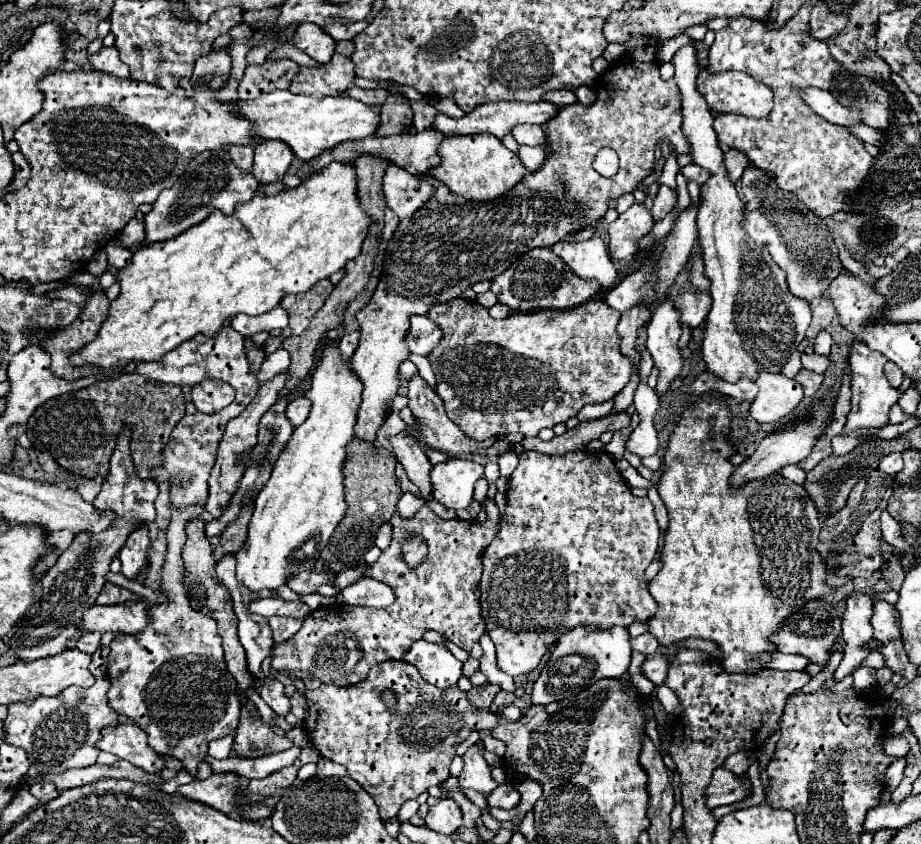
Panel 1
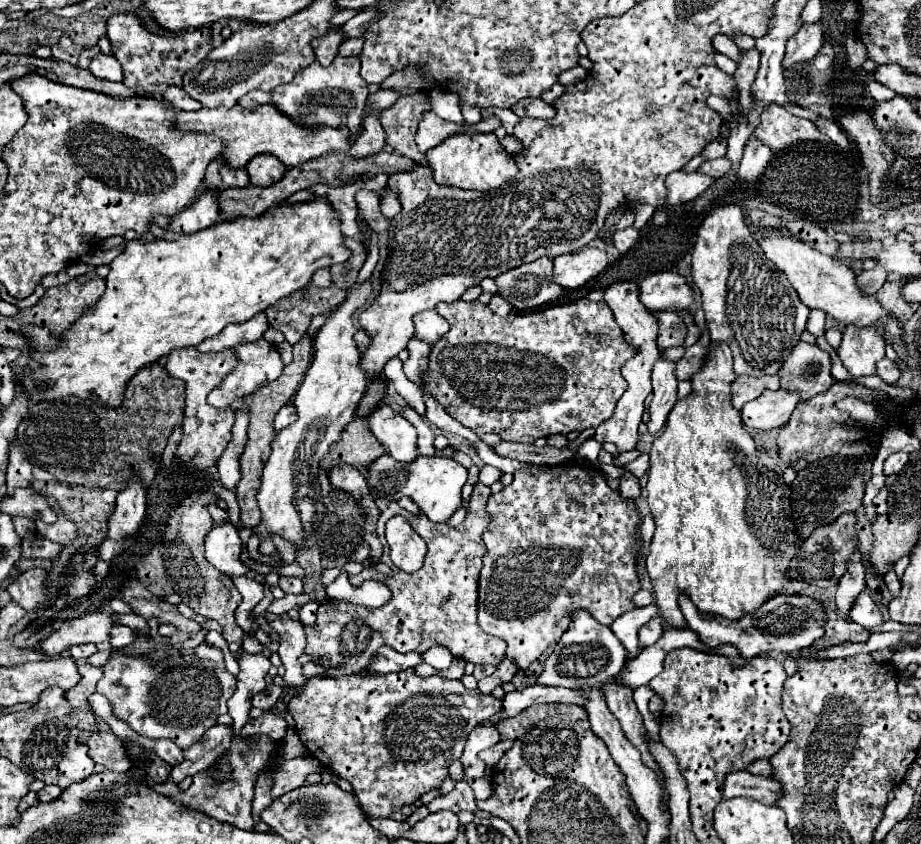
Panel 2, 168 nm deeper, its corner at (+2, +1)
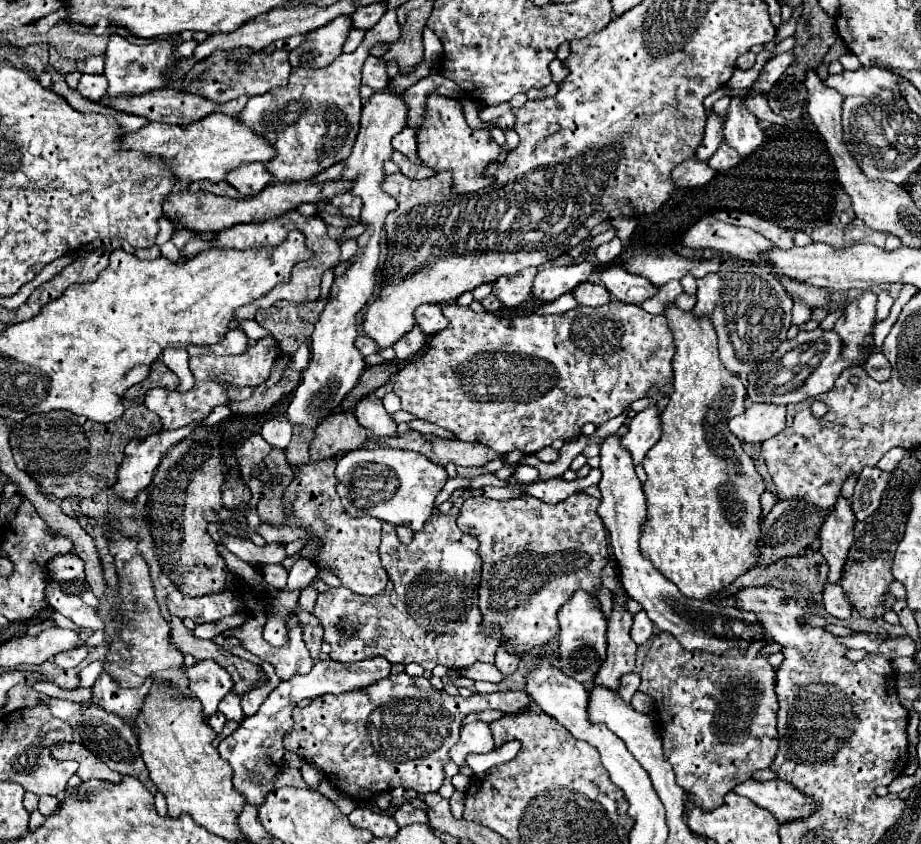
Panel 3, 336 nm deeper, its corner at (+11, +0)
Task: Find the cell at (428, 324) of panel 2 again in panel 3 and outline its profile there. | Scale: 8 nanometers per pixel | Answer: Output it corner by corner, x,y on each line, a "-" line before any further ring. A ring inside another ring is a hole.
422,304
416,310
416,322
422,326
424,334
436,334
448,326
448,318
442,314
440,304

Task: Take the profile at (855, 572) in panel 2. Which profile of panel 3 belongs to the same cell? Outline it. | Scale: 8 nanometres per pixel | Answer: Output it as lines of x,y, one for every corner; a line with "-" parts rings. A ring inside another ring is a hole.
842,494
836,498
836,504
822,522
820,542
820,552
830,566
828,582
840,582
844,558
854,542
854,514
850,508
850,500

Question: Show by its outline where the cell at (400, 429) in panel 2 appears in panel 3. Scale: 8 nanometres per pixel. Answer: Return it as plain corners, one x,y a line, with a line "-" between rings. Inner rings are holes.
374,392
366,394
358,404
356,404
356,418
360,426
368,430
368,434
376,434
380,438
390,438
396,434
396,422
388,416
388,412
382,406
382,400
376,398

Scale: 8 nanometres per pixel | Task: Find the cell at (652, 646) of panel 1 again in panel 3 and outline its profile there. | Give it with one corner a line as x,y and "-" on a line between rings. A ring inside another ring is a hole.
638,612
634,616
634,624
632,624
632,630
630,630
630,636
632,640
640,646
640,644
646,644
652,636
654,636
654,626
652,622
648,622
648,616
644,612

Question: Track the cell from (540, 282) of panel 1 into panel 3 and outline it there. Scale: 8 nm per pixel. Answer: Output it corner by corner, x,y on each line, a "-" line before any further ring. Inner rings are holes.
526,268
516,276
504,276
498,278
492,284
492,292
498,296
498,300
504,306
518,306
524,300
530,298
530,290
532,290
532,280
536,276
536,268

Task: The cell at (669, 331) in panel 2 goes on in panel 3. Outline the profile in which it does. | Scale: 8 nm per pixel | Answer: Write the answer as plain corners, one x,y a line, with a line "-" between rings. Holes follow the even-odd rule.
608,302
604,306
598,308
588,308
588,306
576,306
574,310
566,312
566,314
556,314
556,316
514,316
514,318
498,318
490,312
474,312
470,308
458,306
458,304
448,304
444,306
444,316
448,316
448,326
434,334
430,338
428,350
412,360
410,364
406,364
398,374
396,374
396,382
392,392
400,398
402,402
402,410
414,414
420,420
428,420
444,430
450,430
454,434
456,440
464,440
464,442
478,442
484,444
488,448
492,448
494,452
506,456
512,450
520,450
522,454
536,454
538,450
550,446
556,438
568,442
574,440
582,434
582,426
586,422
592,422
596,426
608,422
610,418
620,416
634,400
644,398
654,386
658,386
658,390
662,394
672,394
674,386
672,386
672,356
674,356
674,344
672,344
672,334
668,330
666,318
662,316
654,316
648,314
646,310
642,310
636,304
626,304
626,302

